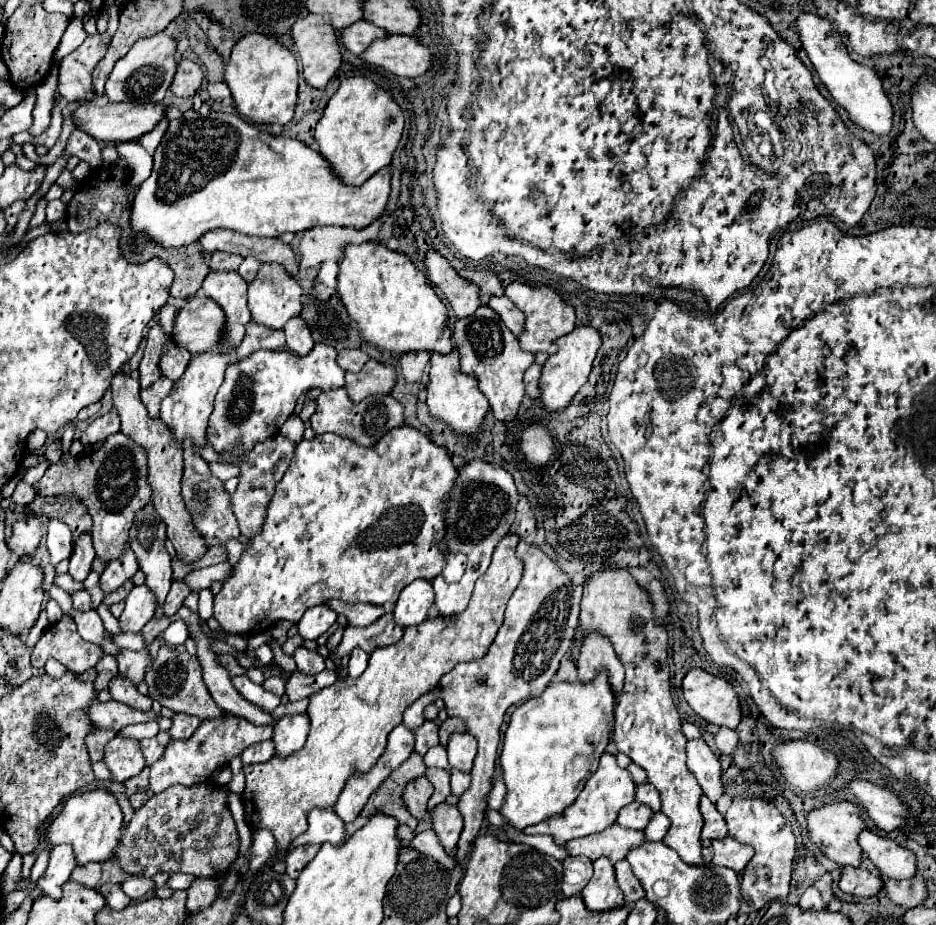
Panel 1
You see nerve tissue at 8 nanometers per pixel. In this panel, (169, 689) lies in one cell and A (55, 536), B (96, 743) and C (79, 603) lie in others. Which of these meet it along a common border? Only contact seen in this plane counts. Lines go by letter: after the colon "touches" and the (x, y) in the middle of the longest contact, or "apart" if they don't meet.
A: apart
B: apart
C: apart

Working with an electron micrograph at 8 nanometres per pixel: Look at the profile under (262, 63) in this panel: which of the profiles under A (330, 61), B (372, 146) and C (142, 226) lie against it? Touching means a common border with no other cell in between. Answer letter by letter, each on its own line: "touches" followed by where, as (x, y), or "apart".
A: touches (295, 55)
B: apart
C: touches (246, 119)

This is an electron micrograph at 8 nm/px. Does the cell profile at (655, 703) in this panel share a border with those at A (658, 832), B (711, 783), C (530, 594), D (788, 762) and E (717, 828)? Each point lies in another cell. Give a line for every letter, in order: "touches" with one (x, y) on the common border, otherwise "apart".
A: touches (668, 824)
B: touches (690, 770)
C: touches (577, 617)
D: apart
E: touches (701, 816)

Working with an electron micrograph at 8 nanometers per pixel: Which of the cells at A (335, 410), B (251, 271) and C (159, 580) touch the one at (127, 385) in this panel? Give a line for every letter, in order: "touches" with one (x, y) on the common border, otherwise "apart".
A: apart
B: apart
C: touches (160, 517)

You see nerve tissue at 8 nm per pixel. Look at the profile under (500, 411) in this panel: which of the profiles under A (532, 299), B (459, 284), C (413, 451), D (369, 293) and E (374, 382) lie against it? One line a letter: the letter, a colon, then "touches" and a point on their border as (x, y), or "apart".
A: touches (522, 348)
B: touches (471, 313)
C: apart
D: touches (452, 336)
E: apart

